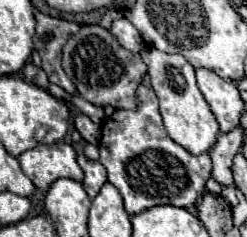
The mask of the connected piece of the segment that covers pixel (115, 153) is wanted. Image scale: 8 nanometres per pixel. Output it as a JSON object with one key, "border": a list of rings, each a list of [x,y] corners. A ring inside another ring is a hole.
{"border":[[[140,84],[136,96],[136,110],[116,110],[102,124],[98,150],[100,164],[108,170],[108,182],[120,190],[128,214],[140,214],[160,204],[178,208],[194,206],[202,198],[206,180],[210,178],[210,156],[202,154],[202,158],[194,158],[166,134],[152,88]]]}

